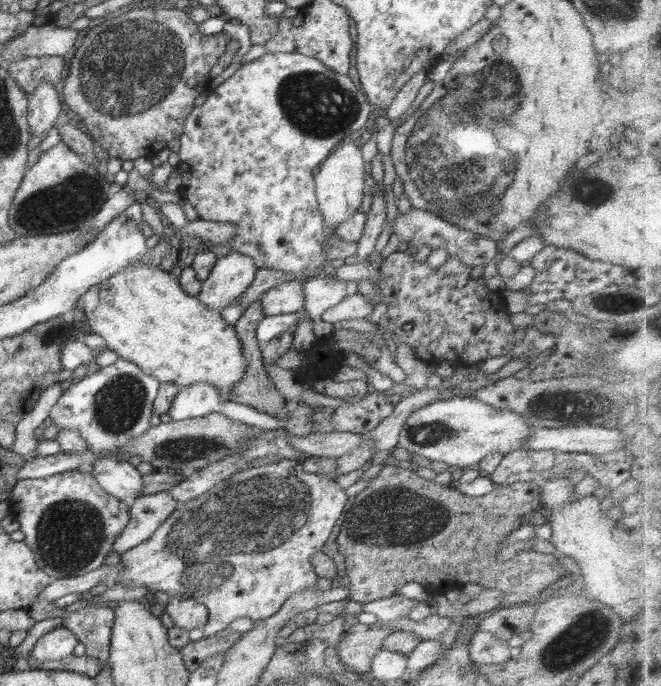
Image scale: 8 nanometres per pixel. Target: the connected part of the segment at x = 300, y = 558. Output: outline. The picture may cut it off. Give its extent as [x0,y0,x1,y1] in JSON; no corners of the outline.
[115,460,348,638]

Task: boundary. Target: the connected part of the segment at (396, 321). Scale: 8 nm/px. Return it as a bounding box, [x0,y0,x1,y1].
[368,251,556,365]

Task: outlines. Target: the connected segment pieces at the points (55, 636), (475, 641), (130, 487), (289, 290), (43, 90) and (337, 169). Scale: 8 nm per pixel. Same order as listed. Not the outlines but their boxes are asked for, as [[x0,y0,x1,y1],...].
[[30,626,79,662],[469,630,511,667],[91,457,144,504],[259,278,304,316],[28,81,65,136],[315,144,366,233]]

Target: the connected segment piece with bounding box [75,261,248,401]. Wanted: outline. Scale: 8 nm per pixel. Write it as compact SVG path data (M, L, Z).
M144 261L130 263L122 271L116 274L116 276L94 285L88 292L80 296L80 299L76 302L75 308L82 308L82 310L84 310L91 333L98 334L98 336L102 336L102 338L104 338L106 341L105 348L109 348L110 350L117 352L119 358L124 358L124 360L137 364L146 372L146 374L155 376L161 384L164 382L174 382L176 386L182 388L191 386L192 384L201 384L202 382L205 382L205 384L210 384L211 386L214 386L214 388L218 389L222 399L230 401L230 389L234 388L234 386L243 380L243 374L245 374L245 370L248 368L247 360L243 357L244 354L242 354L242 344L236 334L235 326L224 321L221 311L210 309L208 305L200 302L200 299L197 296L188 294L180 286L179 280L176 279L170 271L162 269L161 266L150 266Z

